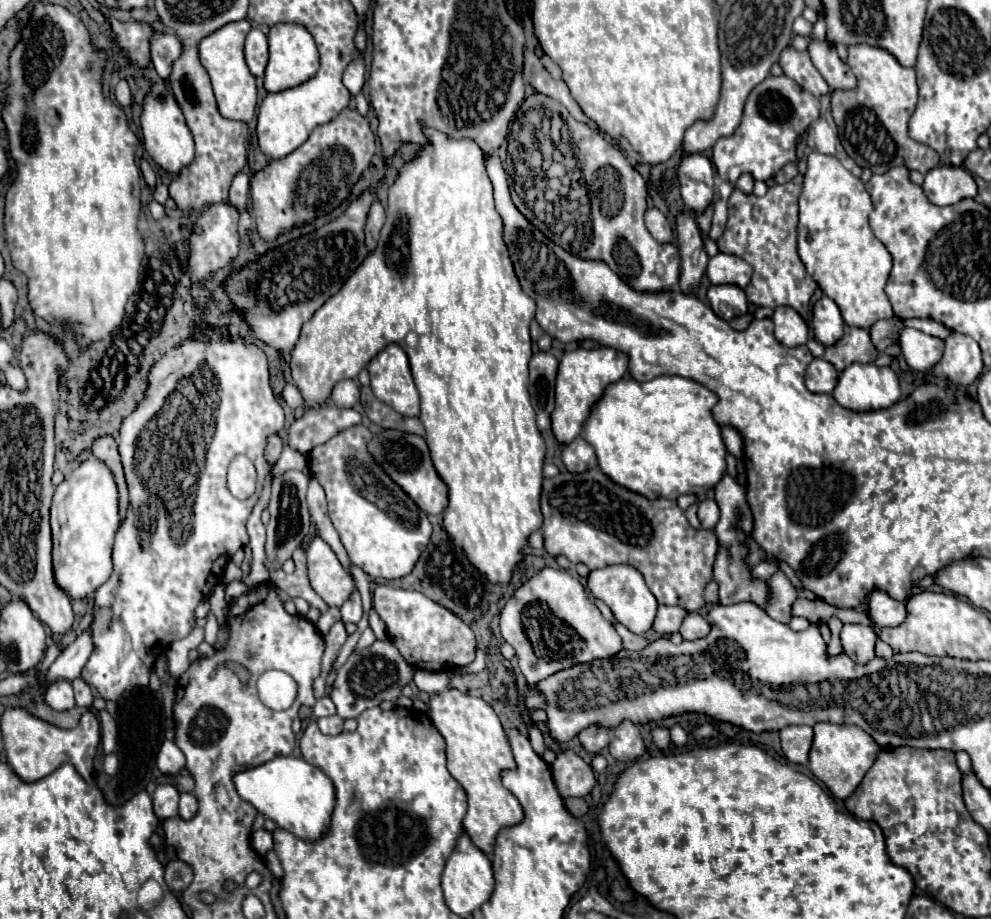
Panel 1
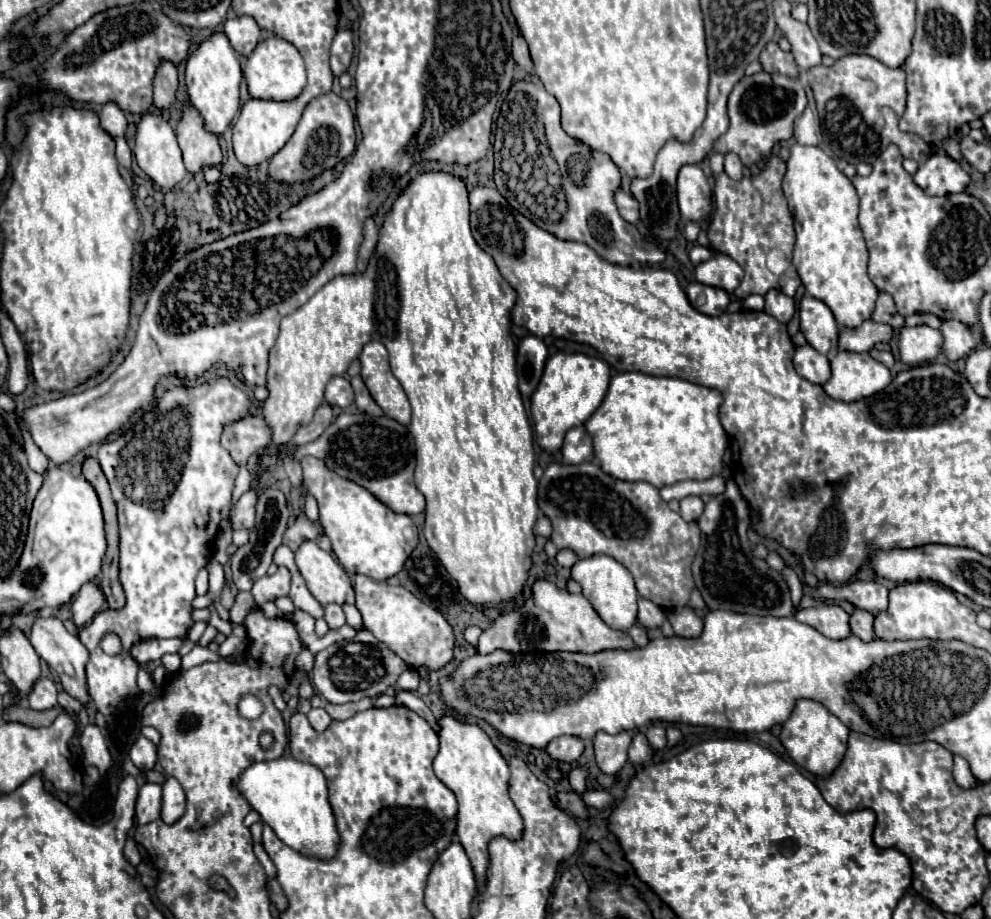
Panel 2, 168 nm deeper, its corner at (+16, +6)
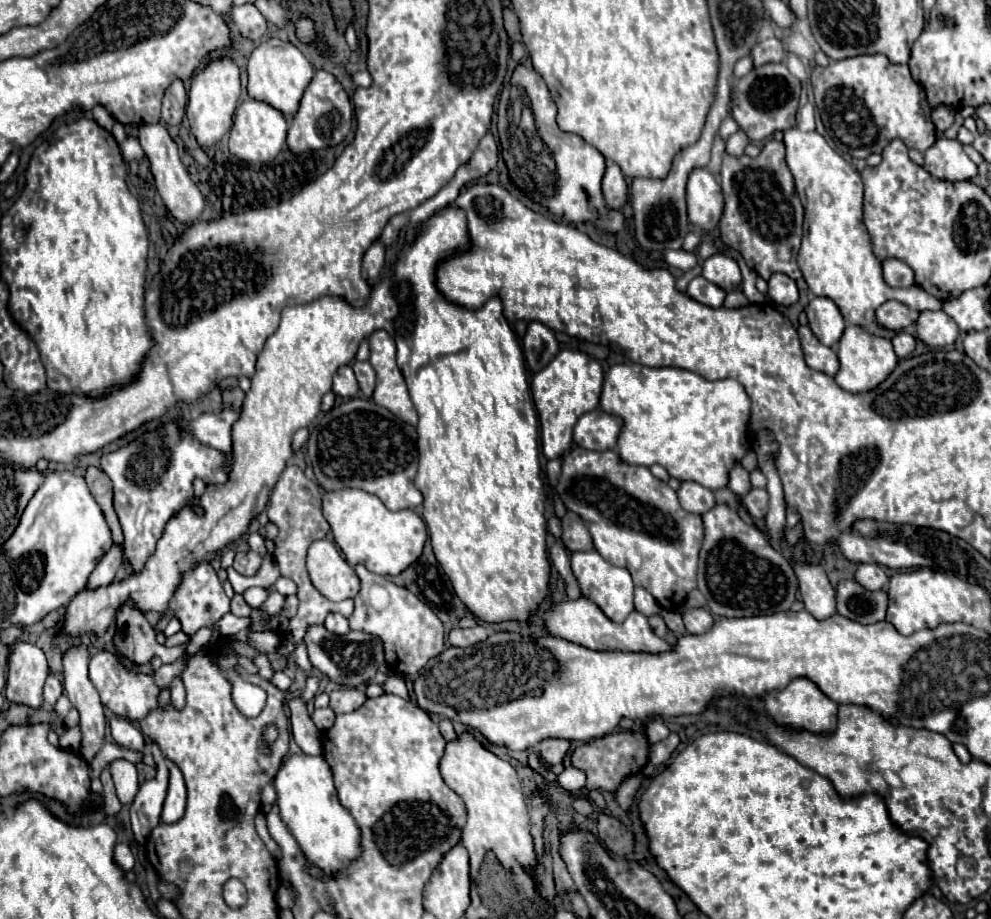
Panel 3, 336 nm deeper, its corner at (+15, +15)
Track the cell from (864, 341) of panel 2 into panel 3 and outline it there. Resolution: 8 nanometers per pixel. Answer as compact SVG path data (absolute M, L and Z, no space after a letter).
M885 301L879 309L877 309L877 323L893 329L893 331L901 331L905 327L911 327L919 317L919 311L913 311L911 307L907 307L901 301Z

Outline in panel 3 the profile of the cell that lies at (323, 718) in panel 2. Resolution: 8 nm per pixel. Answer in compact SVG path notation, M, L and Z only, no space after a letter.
M327 707L327 709L315 709L315 713L313 713L313 723L319 727L319 731L331 729L333 721L335 721L335 713L333 713L329 707Z

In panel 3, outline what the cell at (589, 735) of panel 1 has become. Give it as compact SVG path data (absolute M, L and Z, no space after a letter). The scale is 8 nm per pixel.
M545 739L539 743L539 757L547 765L557 765L569 751L569 741L565 739Z

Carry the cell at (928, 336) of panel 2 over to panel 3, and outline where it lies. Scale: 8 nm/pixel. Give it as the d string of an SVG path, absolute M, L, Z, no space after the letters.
M921 311L917 337L931 347L951 347L959 337L957 323L945 311Z

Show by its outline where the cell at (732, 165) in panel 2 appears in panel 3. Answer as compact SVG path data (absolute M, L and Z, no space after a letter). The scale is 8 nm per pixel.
M737 131L737 133L733 133L729 139L727 139L727 153L729 155L743 155L743 149L745 149L745 145L749 143L749 137L745 135L745 131Z

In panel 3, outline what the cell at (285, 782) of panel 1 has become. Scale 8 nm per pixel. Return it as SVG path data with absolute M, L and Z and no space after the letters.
M291 755L283 761L273 783L281 819L295 835L305 857L325 873L347 871L347 867L361 855L361 829L353 821L353 815L339 803L327 761L321 755Z

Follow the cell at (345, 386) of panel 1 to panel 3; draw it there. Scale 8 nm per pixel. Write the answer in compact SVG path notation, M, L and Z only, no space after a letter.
M351 365L339 367L339 371L333 377L333 391L339 397L355 397L357 395L359 385L357 385L357 379L355 379L355 373L353 373Z

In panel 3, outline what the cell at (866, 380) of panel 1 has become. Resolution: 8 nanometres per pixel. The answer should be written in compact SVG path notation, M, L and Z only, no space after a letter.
M849 325L839 341L839 349L837 349L841 367L835 375L835 381L839 387L843 387L849 393L867 393L871 389L875 389L879 383L883 383L889 373L895 369L897 365L897 355L893 351L893 345L889 339L885 337L877 337L867 333L863 327L857 325Z

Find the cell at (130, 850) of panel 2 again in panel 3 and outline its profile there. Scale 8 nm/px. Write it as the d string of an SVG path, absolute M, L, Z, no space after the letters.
M125 843L115 845L113 861L115 861L123 871L131 871L131 869L133 869L133 865L135 865L135 857L133 857L133 853L131 853L129 845L125 845Z

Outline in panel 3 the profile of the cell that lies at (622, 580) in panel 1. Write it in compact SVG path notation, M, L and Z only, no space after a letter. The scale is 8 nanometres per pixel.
M597 551L587 553L573 553L571 555L571 569L579 583L581 595L589 601L593 601L613 623L625 621L625 617L633 611L633 581L627 569L615 567L609 561L605 561Z

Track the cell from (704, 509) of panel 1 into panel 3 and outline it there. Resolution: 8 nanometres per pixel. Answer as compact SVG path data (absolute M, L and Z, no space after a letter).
M683 481L681 487L677 489L677 497L685 511L697 513L697 515L707 513L709 509L713 509L713 505L717 505L713 491L695 481Z

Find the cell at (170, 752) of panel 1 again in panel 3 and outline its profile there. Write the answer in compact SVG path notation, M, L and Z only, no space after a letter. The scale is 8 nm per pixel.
M111 717L109 727L111 727L111 737L115 739L117 745L125 749L133 749L133 751L143 751L145 739L131 721L121 719L121 717Z

